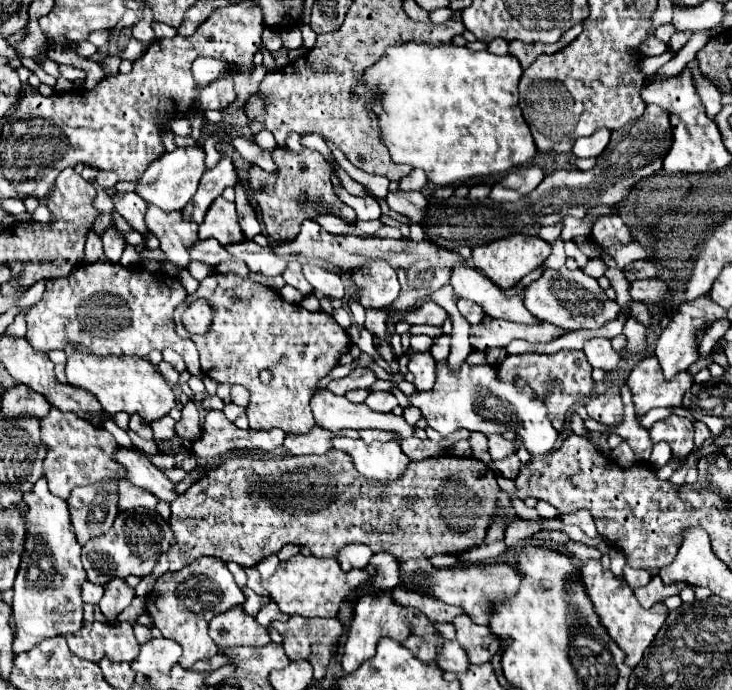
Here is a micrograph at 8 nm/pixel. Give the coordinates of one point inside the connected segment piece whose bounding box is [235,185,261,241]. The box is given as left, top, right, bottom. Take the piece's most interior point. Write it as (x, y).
(247, 217)

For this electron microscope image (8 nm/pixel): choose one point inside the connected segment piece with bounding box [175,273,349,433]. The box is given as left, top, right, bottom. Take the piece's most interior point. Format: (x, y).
(254, 328)

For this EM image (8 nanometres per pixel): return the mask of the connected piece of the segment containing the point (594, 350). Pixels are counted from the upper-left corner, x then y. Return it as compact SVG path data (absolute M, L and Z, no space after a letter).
M591 339L585 343L583 347L587 361L591 367L599 367L603 371L613 371L617 369L621 357L619 353L615 353L615 349L611 347L609 339Z

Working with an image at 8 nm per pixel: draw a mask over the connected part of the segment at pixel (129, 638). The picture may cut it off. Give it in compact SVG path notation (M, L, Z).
M83 621L81 629L73 635L65 635L69 649L93 663L101 659L109 661L133 661L139 655L139 643L133 635L133 627L129 623L87 623Z

